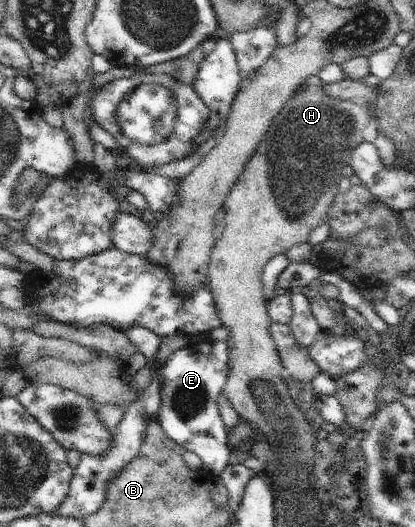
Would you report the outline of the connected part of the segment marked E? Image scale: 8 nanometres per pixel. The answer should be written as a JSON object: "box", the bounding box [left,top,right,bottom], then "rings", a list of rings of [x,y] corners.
{"box":[156,341,231,476],"rings":[[[200,341],[177,350],[161,366],[161,406],[156,420],[165,436],[184,451],[195,453],[206,470],[214,476],[228,465],[231,449],[227,443],[227,429],[221,419],[217,398],[229,376],[229,344],[227,341]]]}

